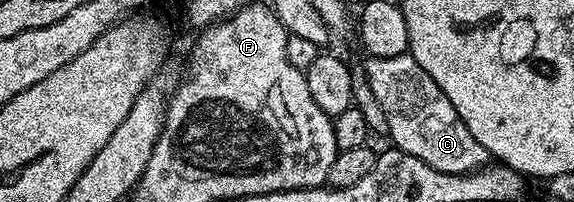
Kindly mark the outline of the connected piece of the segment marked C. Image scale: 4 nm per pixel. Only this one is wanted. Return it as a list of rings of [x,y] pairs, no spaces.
[[[411,54],[390,59],[371,57],[365,62],[368,85],[387,122],[395,148],[422,159],[444,174],[470,173],[489,162],[489,154],[474,139],[446,93]]]

